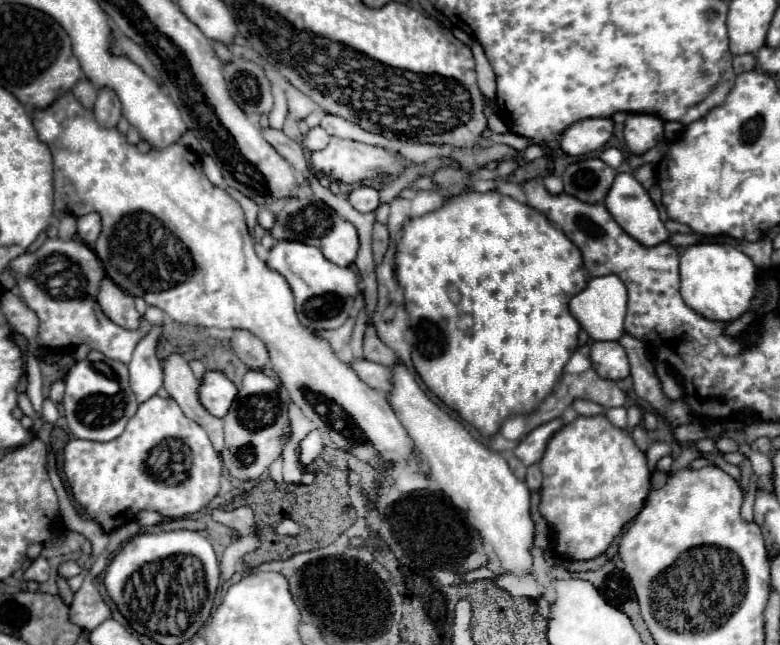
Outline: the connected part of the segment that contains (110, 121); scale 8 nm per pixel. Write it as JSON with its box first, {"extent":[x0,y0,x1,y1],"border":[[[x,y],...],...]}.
{"extent":[94,90,120,128],"border":[[[110,90],[98,92],[98,100],[94,104],[94,116],[102,128],[116,128],[120,120],[120,102],[114,92]]]}

